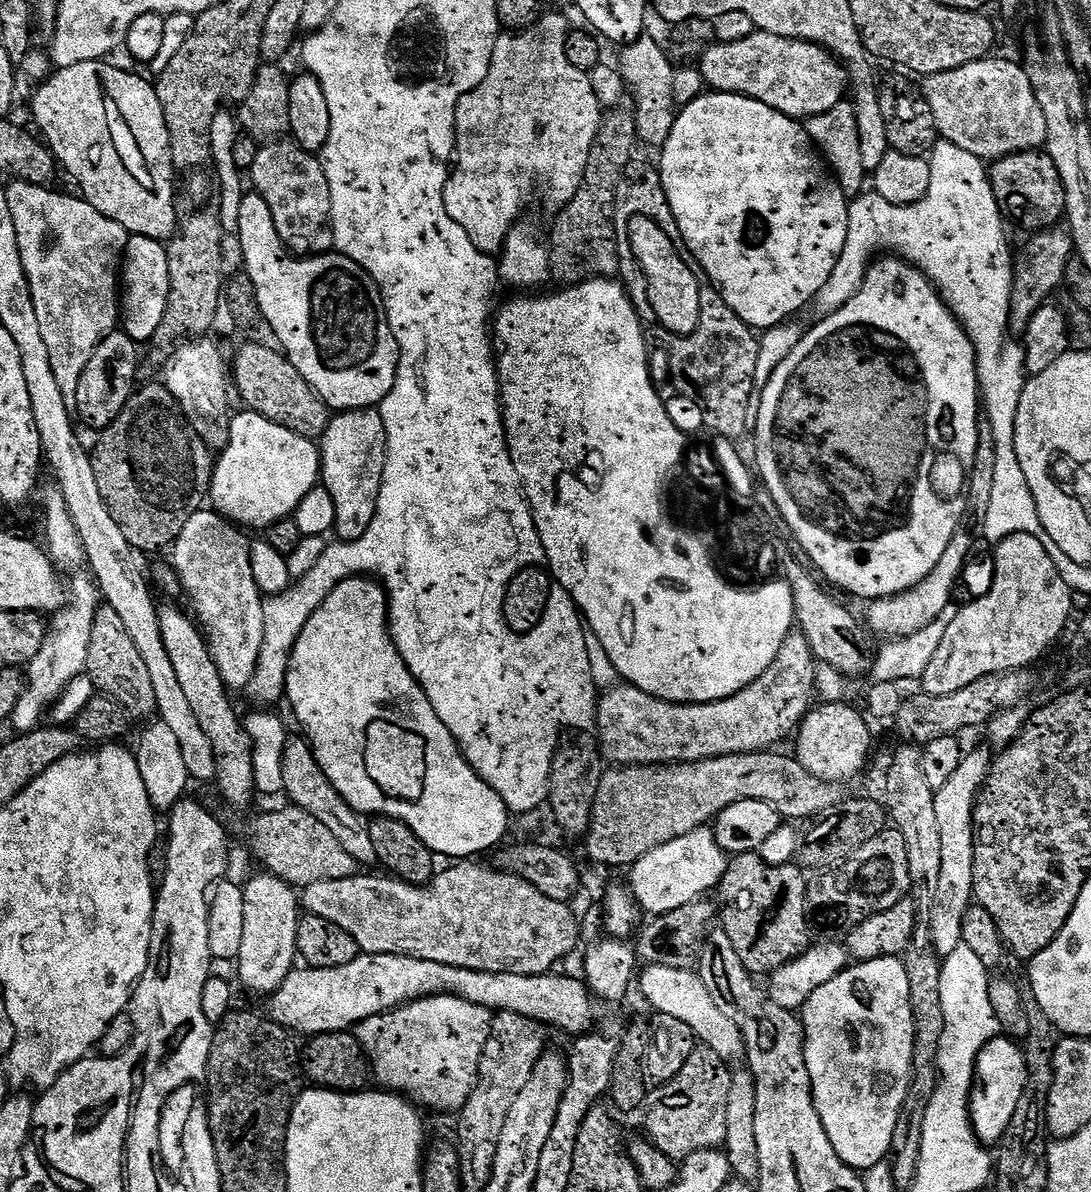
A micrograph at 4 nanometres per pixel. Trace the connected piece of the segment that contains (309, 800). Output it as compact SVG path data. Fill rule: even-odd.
M289 735L285 742L285 750L282 754L282 778L283 793L289 797L289 803L300 809L306 810L307 813L314 815L322 826L346 846L350 854L354 854L357 865L377 863L376 851L374 850L374 841L370 839L370 830L368 829L368 820L361 813L353 812L352 807L345 802L342 794L330 786L330 778L322 774L322 768L318 766L318 758L314 758L312 748L308 745L307 739Z

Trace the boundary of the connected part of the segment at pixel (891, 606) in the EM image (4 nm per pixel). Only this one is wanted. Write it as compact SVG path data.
M957 530L954 538L950 538L946 554L942 554L938 566L934 566L934 570L930 570L930 574L926 574L926 578L922 578L918 586L897 596L883 596L881 600L873 600L867 605L866 624L877 637L880 635L883 638L899 638L918 634L918 630L926 630L926 626L930 626L930 622L934 622L938 614L942 614L942 610L946 610L946 606L953 603L952 595L956 592L956 583L959 582L960 575L964 572L964 563L972 552L972 536L964 531Z

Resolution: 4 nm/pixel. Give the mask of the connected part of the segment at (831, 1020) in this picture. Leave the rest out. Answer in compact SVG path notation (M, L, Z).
M895 956L886 958L874 958L873 960L861 960L844 969L826 986L818 986L814 994L804 1003L802 1009L802 1023L804 1026L804 1053L806 1054L806 1070L810 1070L810 1082L814 1102L818 1110L818 1118L822 1118L822 1126L826 1126L826 1134L830 1138L830 1146L850 1167L857 1170L864 1168L876 1168L880 1163L889 1159L892 1151L892 1139L894 1130L898 1126L898 1118L904 1110L904 1103L908 1097L908 1087L912 1085L912 1063L914 1062L914 1014L910 1010L910 978L906 978L906 966L903 959Z

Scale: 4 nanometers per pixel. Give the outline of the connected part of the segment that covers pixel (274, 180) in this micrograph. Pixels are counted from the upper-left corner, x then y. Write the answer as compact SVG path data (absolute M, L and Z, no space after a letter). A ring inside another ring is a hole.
M291 138L265 143L258 158L254 158L250 184L259 196L266 198L266 206L274 214L274 226L289 253L311 258L333 251L330 182L326 182L324 165L317 153L302 150Z

